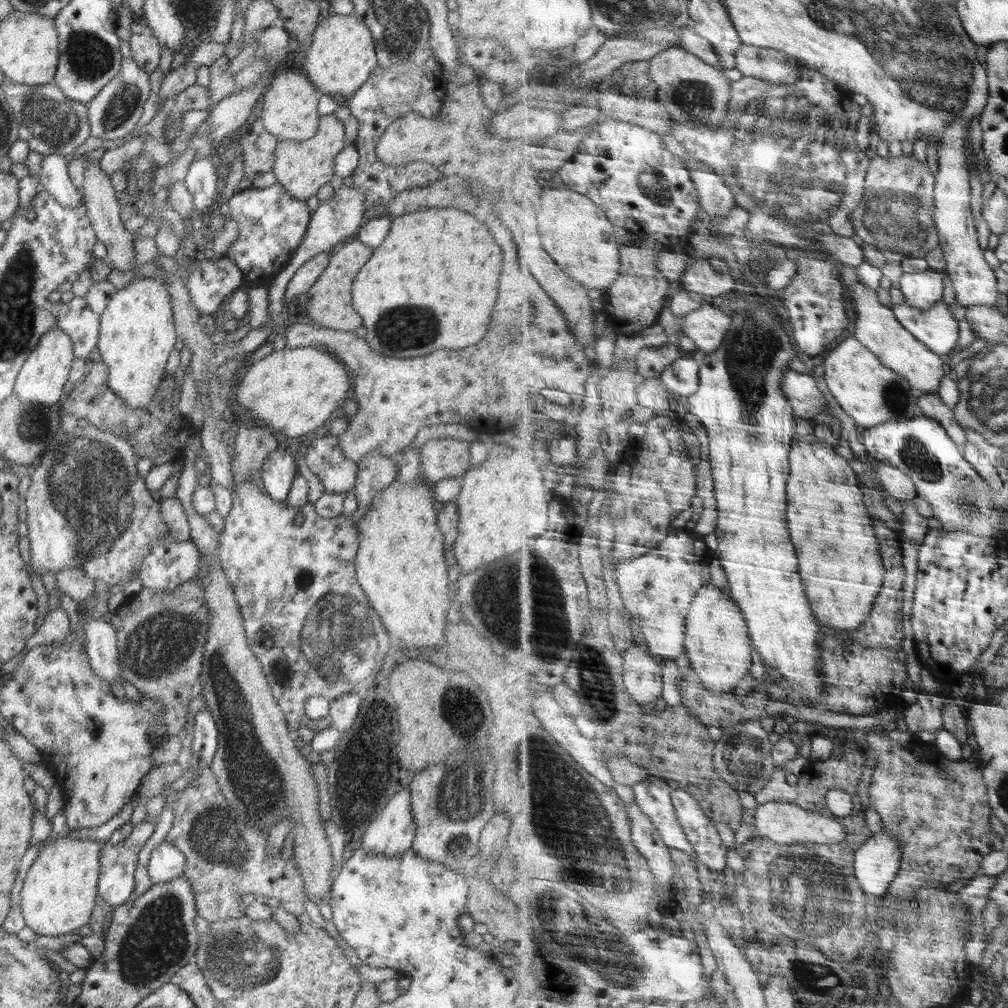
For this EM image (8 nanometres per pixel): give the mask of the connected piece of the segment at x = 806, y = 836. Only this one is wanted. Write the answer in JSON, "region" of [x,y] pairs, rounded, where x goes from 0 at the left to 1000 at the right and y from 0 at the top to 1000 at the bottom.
{"region":[[[768,794],[762,798],[756,798],[751,802],[749,812],[751,826],[760,833],[766,833],[768,837],[782,837],[782,839],[798,835],[825,837],[837,834],[841,827],[840,819],[833,814],[824,810],[804,805],[788,795]]]}

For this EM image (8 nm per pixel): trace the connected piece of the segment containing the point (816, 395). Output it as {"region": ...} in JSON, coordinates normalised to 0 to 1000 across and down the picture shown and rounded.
{"region":[[[785,367],[777,377],[777,384],[792,414],[803,417],[818,407],[824,407],[819,391],[812,383],[812,376],[804,370]]]}

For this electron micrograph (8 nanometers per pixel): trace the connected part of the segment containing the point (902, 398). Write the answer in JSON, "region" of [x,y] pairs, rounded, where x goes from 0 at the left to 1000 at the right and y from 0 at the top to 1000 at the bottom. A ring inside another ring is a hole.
{"region":[[[848,332],[835,338],[824,350],[813,357],[818,364],[818,377],[822,387],[842,413],[857,425],[868,424],[883,418],[898,418],[917,411],[912,390],[905,380],[885,364],[879,363]]]}

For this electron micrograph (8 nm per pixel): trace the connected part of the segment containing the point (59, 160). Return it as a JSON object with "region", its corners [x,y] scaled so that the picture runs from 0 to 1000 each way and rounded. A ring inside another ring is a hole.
{"region":[[[58,152],[45,154],[41,161],[39,183],[60,204],[75,208],[79,202],[83,202],[83,195],[80,187],[75,187],[70,180],[67,162],[67,157]]]}

